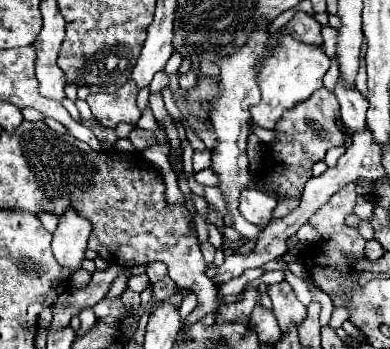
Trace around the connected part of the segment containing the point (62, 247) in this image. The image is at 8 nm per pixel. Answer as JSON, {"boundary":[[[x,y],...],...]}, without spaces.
{"boundary":[[[69,206],[59,216],[59,224],[53,232],[53,254],[57,262],[61,266],[79,270],[81,260],[85,258],[89,234],[91,234],[89,220],[81,216],[73,206]]]}

